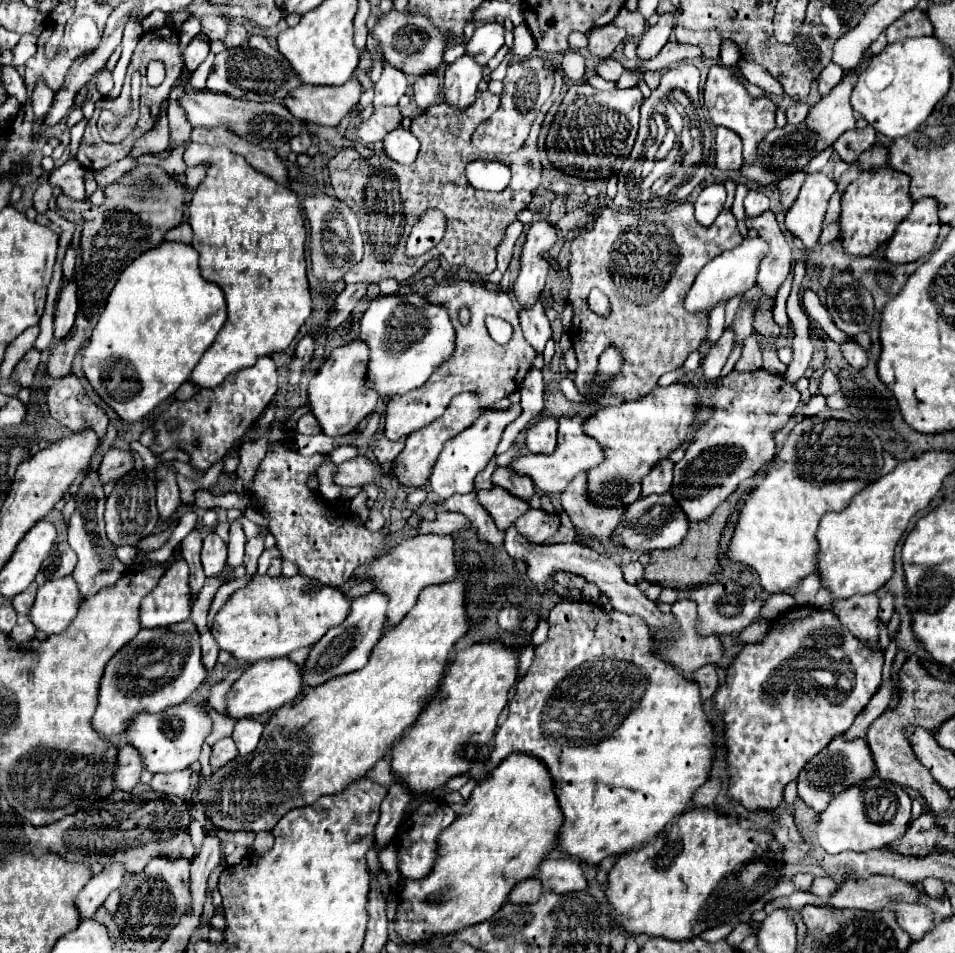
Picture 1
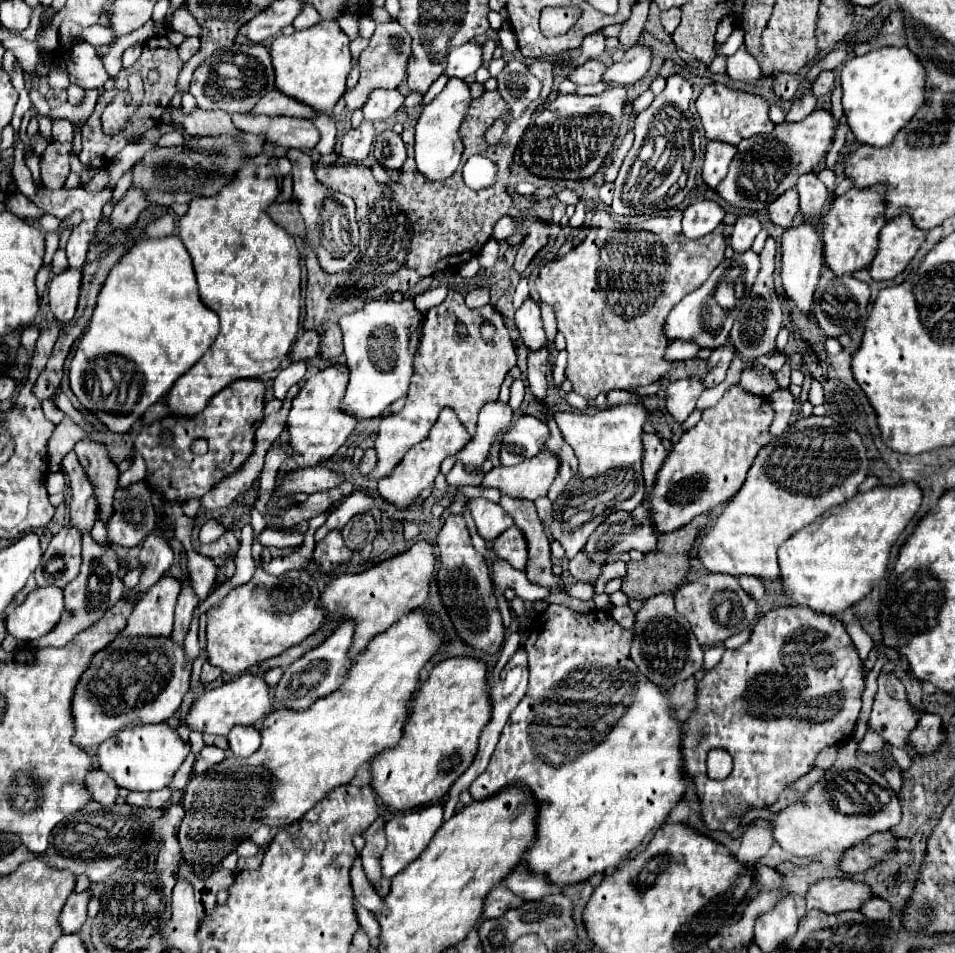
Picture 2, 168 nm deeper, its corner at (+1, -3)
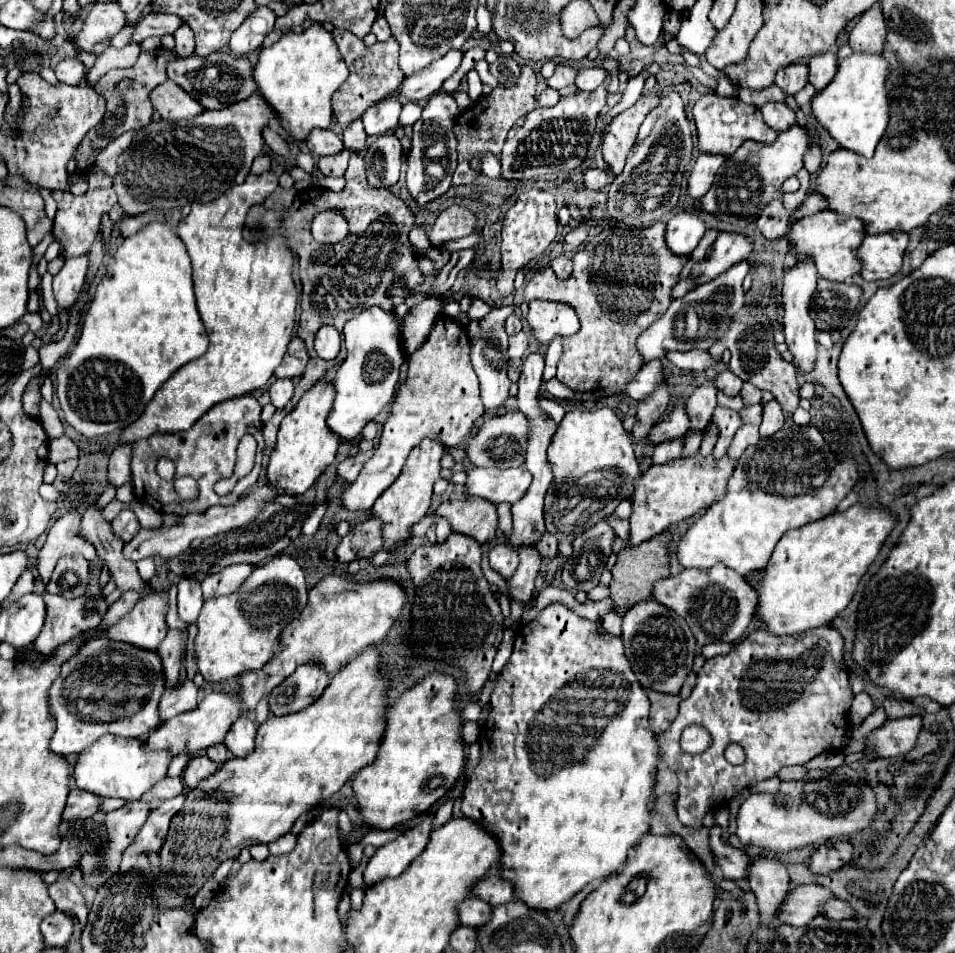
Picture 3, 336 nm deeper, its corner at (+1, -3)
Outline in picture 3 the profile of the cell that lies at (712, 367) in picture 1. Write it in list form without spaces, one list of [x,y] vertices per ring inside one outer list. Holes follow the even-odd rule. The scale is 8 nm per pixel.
[[[679,399],[673,413],[665,415],[663,421],[659,421],[655,427],[651,427],[651,431],[647,435],[647,441],[653,443],[653,445],[659,445],[663,441],[677,439],[685,431],[687,431],[687,413],[685,413],[685,403]]]

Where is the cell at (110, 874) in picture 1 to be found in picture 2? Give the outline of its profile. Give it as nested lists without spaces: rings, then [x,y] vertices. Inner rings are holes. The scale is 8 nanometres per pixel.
[[[81,891],[81,893],[71,893],[61,917],[59,917],[59,925],[63,929],[63,933],[75,933],[81,929],[81,925],[87,919],[87,905],[91,901],[91,891]]]

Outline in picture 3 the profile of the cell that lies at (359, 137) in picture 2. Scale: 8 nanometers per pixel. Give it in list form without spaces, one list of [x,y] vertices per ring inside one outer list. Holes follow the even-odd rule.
[[[343,149],[339,155],[329,155],[329,157],[321,157],[317,161],[317,169],[325,175],[325,177],[343,177],[349,157],[353,155],[353,151]]]

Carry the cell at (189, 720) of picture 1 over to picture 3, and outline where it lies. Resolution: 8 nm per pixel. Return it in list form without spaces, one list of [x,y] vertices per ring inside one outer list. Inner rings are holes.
[[[103,735],[87,751],[79,753],[73,767],[75,785],[83,791],[91,791],[99,797],[121,797],[139,799],[157,781],[167,775],[171,755],[167,751],[147,751],[139,739],[123,739],[115,735]]]

